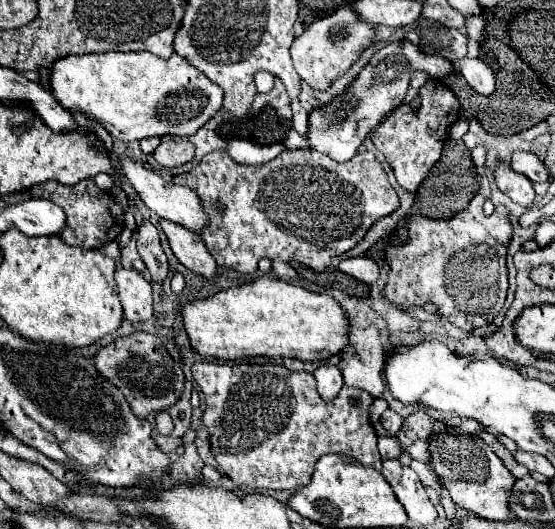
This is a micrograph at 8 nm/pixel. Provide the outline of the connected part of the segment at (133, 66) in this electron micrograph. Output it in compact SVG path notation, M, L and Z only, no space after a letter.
M95 53L61 57L51 67L49 89L67 111L83 113L85 117L99 121L103 127L115 129L115 137L123 143L167 135L189 137L219 111L223 101L223 91L183 57L173 55L171 59L159 59L151 53Z

